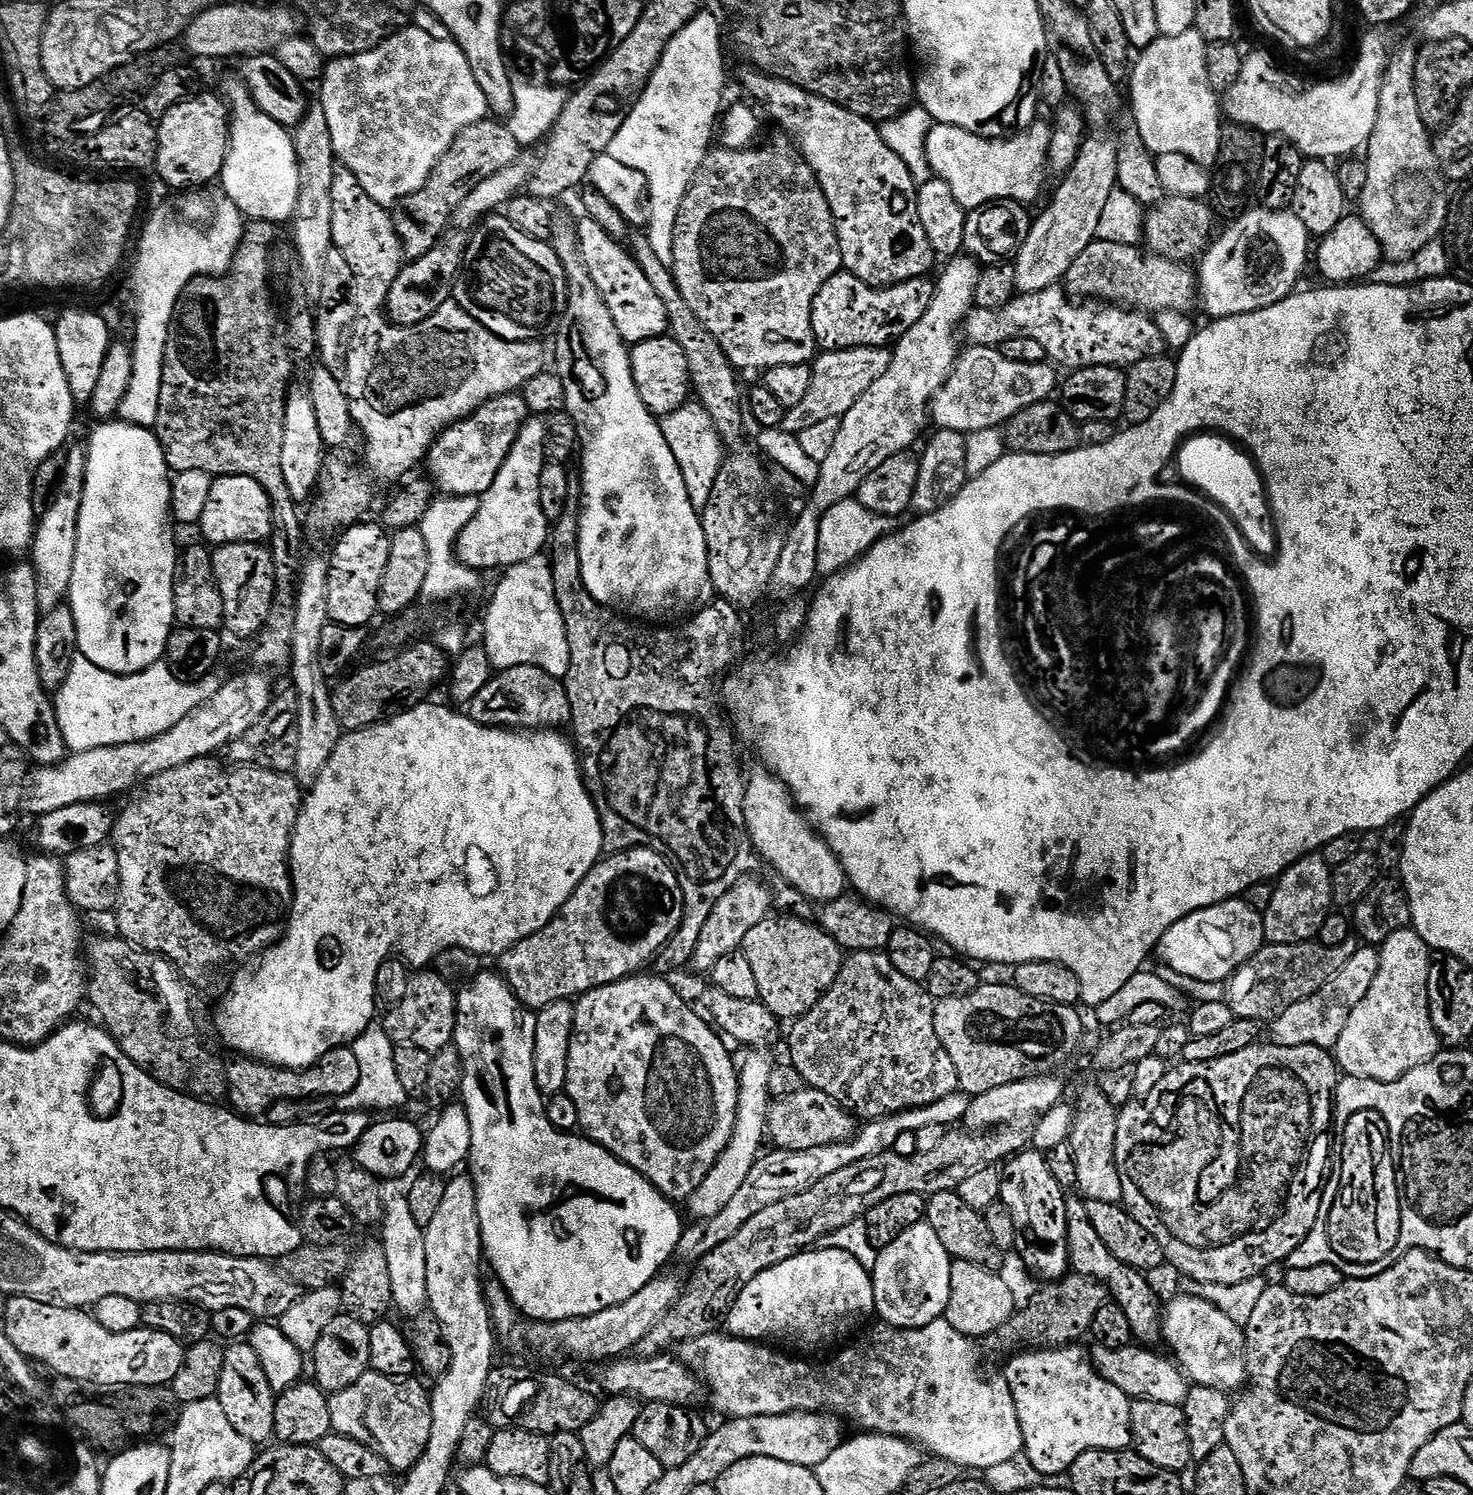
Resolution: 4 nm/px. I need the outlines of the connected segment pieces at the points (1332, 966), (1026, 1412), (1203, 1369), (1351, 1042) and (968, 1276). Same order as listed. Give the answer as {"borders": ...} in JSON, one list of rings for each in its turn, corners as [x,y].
{"borders":[[[[1350,935],[1341,945],[1324,946],[1319,942],[1296,945],[1278,945],[1265,943],[1258,949],[1233,976],[1229,976],[1224,984],[1225,994],[1223,1003],[1233,1012],[1232,1016],[1239,1019],[1254,1019],[1263,1022],[1277,1020],[1294,1002],[1302,1002],[1310,998],[1358,950],[1362,947],[1361,941],[1355,935]]],[[[1100,1377],[1099,1380],[1016,1380],[1016,1394],[1013,1398],[1014,1406],[1020,1404],[1017,1414],[1018,1422],[1021,1423],[1022,1438],[1024,1439],[1023,1455],[1026,1457],[1031,1468],[1033,1468],[1035,1472],[1040,1473],[1041,1477],[1063,1477],[1068,1469],[1074,1466],[1074,1462],[1078,1462],[1078,1458],[1082,1458],[1082,1454],[1086,1454],[1090,1450],[1119,1452],[1127,1449],[1129,1445],[1133,1443],[1131,1432],[1131,1406],[1133,1401],[1129,1399],[1128,1395],[1123,1393],[1118,1386],[1114,1386],[1114,1383],[1106,1382],[1106,1378]]],[[[1179,1295],[1169,1302],[1165,1312],[1163,1309],[1160,1334],[1163,1334],[1187,1379],[1193,1385],[1221,1389],[1247,1377],[1245,1329],[1205,1299]]],[[[1411,927],[1399,929],[1379,945],[1380,965],[1366,998],[1354,1006],[1342,1038],[1334,1049],[1344,1076],[1394,1082],[1418,1066],[1428,1064],[1442,1051],[1442,1038],[1430,1018],[1430,962],[1428,944]]],[[[955,1260],[950,1270],[950,1302],[946,1321],[956,1332],[964,1336],[981,1338],[990,1335],[998,1326],[1002,1326],[1017,1311],[1016,1296],[1012,1288],[1002,1278],[1003,1275],[975,1265],[974,1262]]]]}

